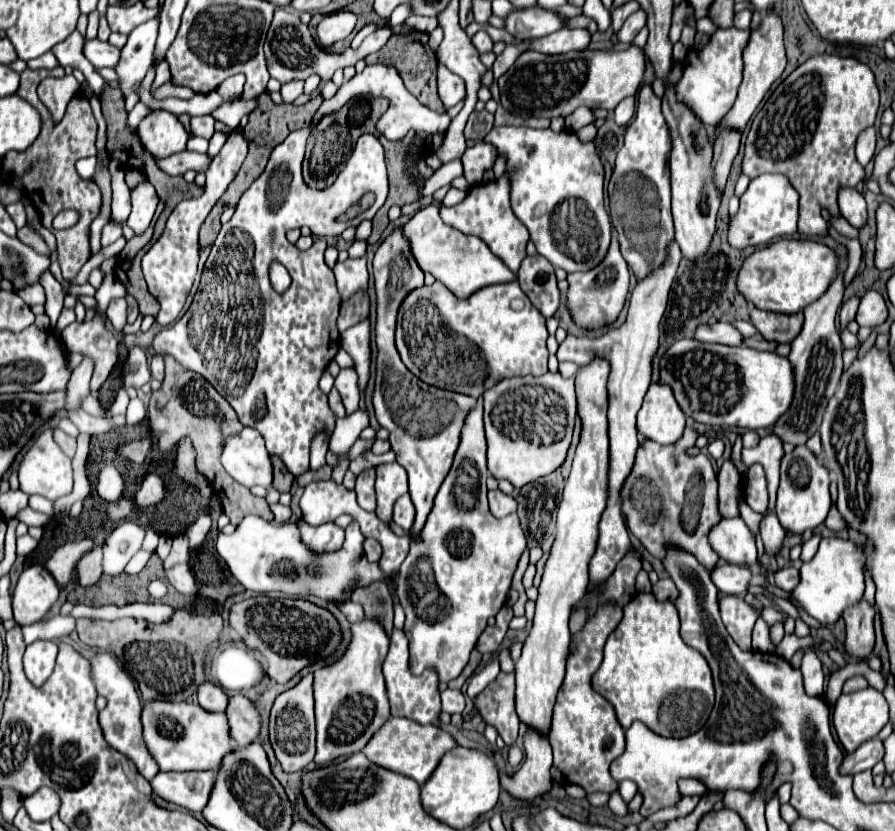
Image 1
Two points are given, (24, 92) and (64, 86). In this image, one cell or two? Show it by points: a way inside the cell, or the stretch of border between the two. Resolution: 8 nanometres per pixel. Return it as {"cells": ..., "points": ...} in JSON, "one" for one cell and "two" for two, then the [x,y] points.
{"cells":"two","points":[[45,107],[37,95],[39,83],[47,77],[64,77],[68,72]]}

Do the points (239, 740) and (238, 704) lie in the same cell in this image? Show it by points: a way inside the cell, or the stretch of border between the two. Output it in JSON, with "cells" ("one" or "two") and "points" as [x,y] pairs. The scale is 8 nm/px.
{"cells":"one","points":[[234,722]]}

